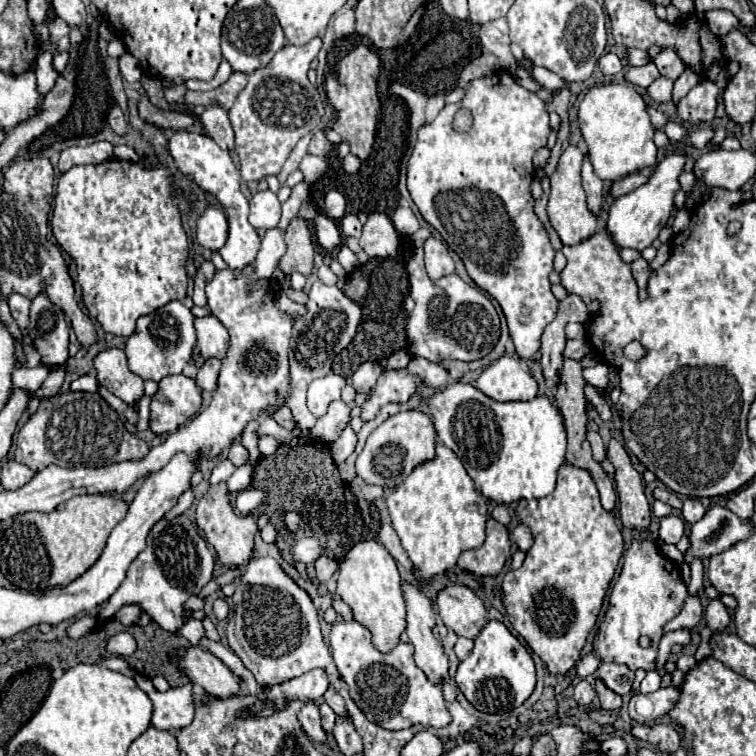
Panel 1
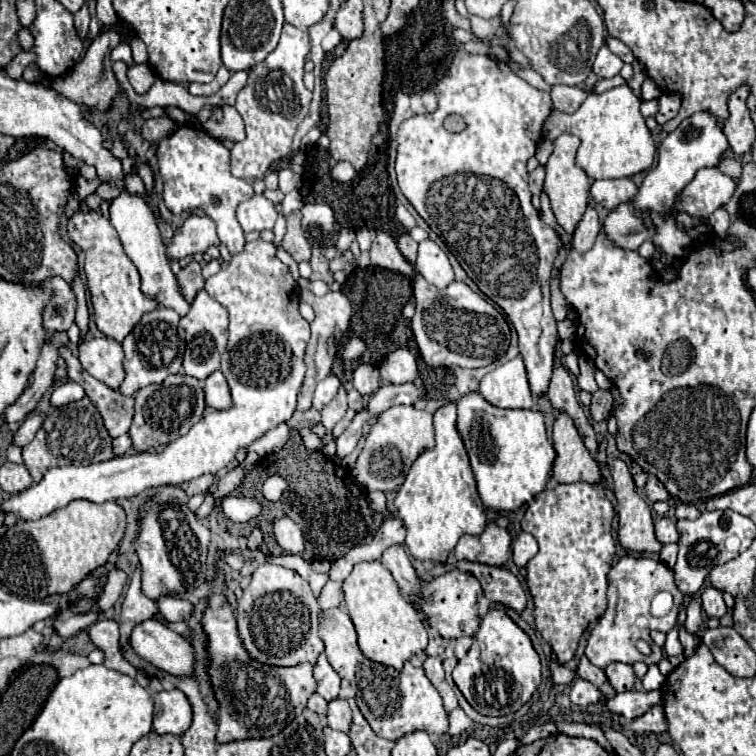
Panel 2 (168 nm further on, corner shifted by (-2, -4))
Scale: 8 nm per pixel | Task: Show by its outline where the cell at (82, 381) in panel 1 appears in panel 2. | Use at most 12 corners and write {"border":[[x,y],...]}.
{"border":[[61,383],[51,393],[51,407],[65,407],[85,397],[79,383]]}

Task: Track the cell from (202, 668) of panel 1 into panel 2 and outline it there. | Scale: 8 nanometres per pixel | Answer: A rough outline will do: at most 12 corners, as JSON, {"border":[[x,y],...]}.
{"border":[[155,619],[131,647],[171,675],[193,675],[191,645]]}

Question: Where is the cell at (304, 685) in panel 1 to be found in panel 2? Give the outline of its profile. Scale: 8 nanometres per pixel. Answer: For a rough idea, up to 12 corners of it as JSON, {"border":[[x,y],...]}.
{"border":[[215,569],[207,599],[207,675],[217,743],[279,735],[315,693],[313,665],[253,659]]}

